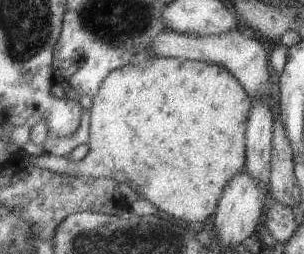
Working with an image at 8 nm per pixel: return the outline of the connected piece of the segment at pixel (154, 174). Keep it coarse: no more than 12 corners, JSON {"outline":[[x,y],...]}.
{"outline":[[148,57],[91,98],[89,149],[40,169],[126,182],[202,222],[244,172],[251,98]]}

